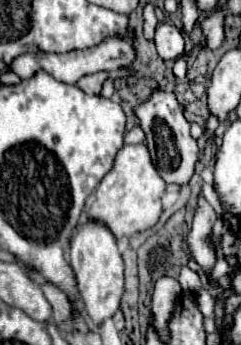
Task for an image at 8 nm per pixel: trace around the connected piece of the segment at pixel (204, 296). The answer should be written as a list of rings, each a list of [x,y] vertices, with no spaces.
[[[207,290],[197,292],[195,302],[197,302],[197,308],[201,310],[201,314],[203,314],[203,316],[211,316],[211,318],[213,318],[213,304],[215,304],[215,300],[211,298],[211,294],[209,294]]]

